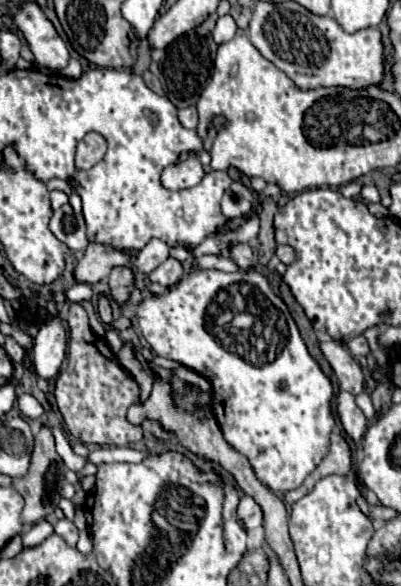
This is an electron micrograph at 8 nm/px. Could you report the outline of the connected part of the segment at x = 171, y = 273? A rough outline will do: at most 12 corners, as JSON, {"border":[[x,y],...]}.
{"border":[[168,257],[150,273],[150,281],[170,287],[180,281],[180,261]]}

